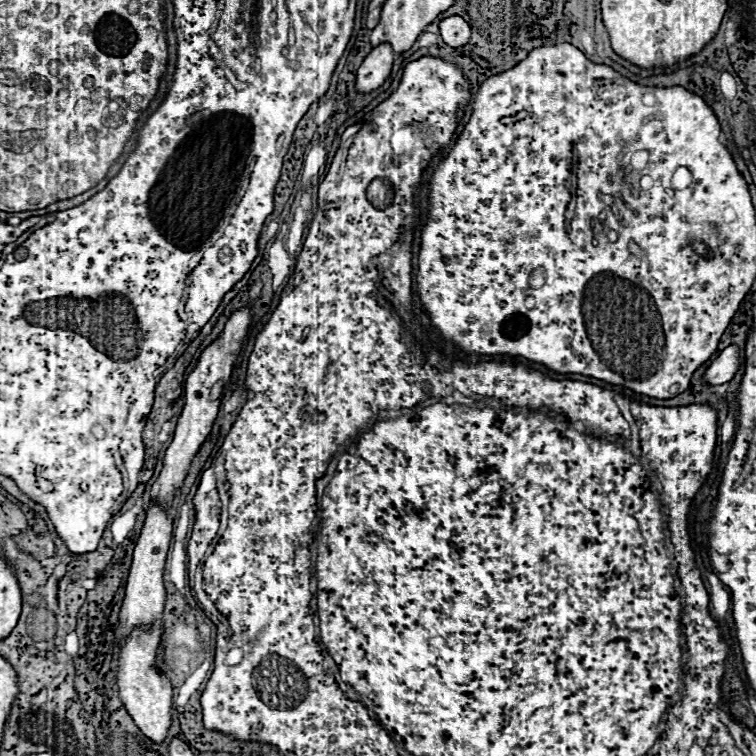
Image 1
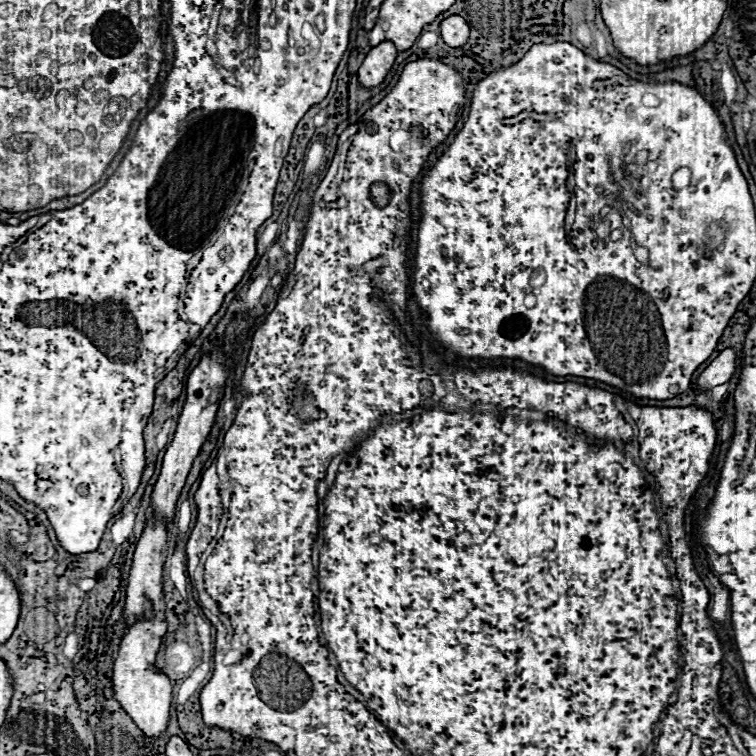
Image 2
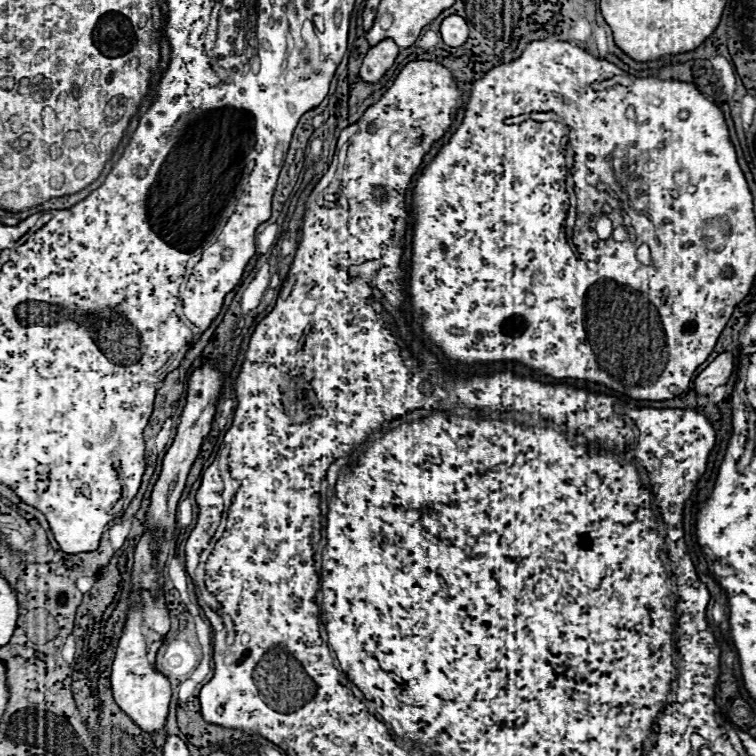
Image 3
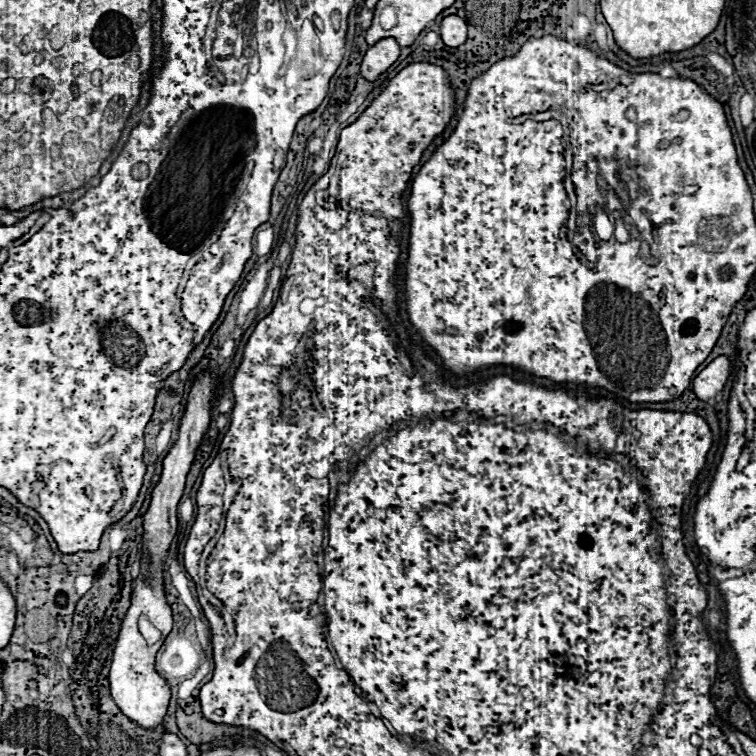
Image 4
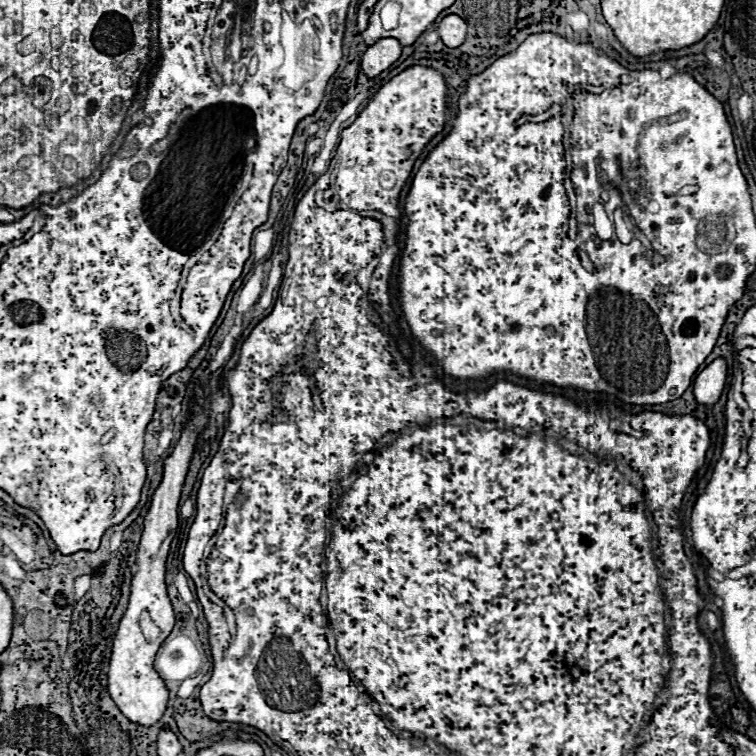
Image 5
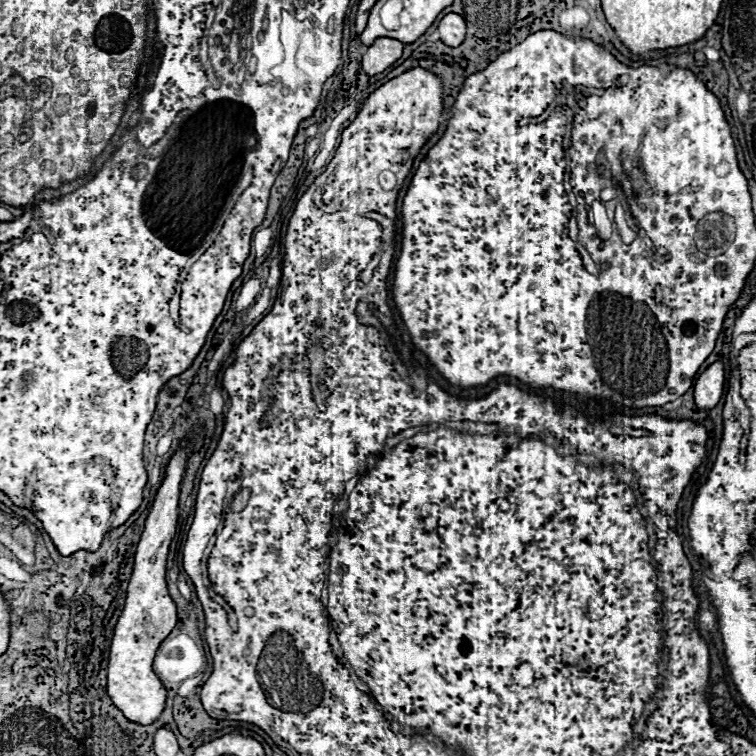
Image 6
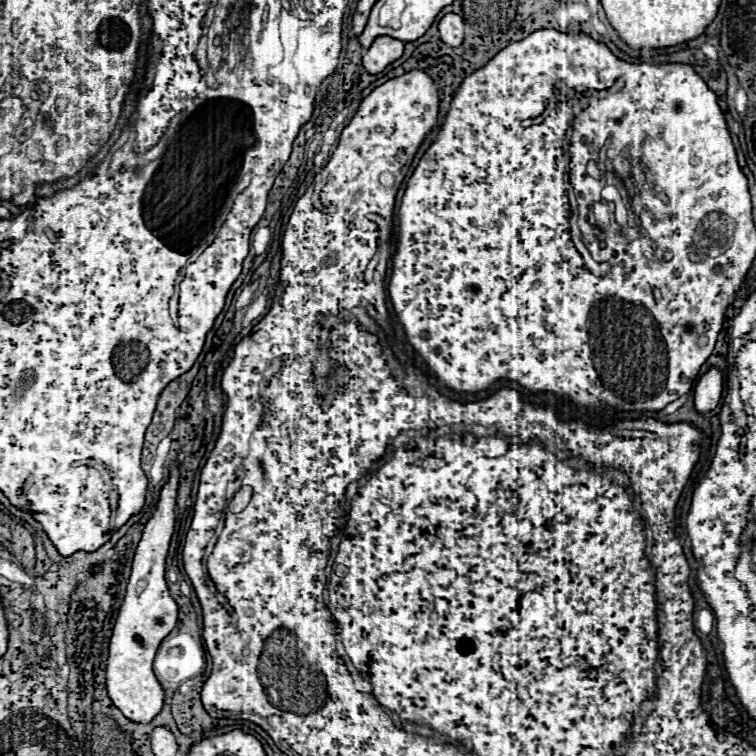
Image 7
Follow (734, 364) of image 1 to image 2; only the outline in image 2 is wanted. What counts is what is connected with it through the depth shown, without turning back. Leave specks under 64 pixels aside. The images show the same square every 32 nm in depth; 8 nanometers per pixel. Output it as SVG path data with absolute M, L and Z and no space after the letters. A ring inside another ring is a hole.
M726 348L718 354L716 360L710 362L710 366L700 374L698 386L702 390L712 390L714 386L720 386L732 378L736 372L736 352L734 348Z

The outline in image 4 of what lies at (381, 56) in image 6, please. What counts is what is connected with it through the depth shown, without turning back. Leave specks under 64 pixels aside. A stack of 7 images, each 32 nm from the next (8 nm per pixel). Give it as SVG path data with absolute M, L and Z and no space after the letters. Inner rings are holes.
M384 38L380 40L378 44L370 46L364 60L362 60L362 68L360 68L360 74L374 82L380 78L382 72L386 72L394 62L396 58L400 56L400 46L396 44L396 40L392 38Z

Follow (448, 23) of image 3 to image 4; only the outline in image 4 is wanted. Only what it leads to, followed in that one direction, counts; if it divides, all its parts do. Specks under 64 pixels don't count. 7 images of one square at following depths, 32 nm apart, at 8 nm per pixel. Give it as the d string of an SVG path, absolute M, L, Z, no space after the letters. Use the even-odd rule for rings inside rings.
M456 14L446 16L446 18L442 20L442 24L440 24L440 36L442 36L442 40L444 40L446 46L458 48L458 46L464 44L466 38L468 38L466 22L464 22L460 16L456 16Z

